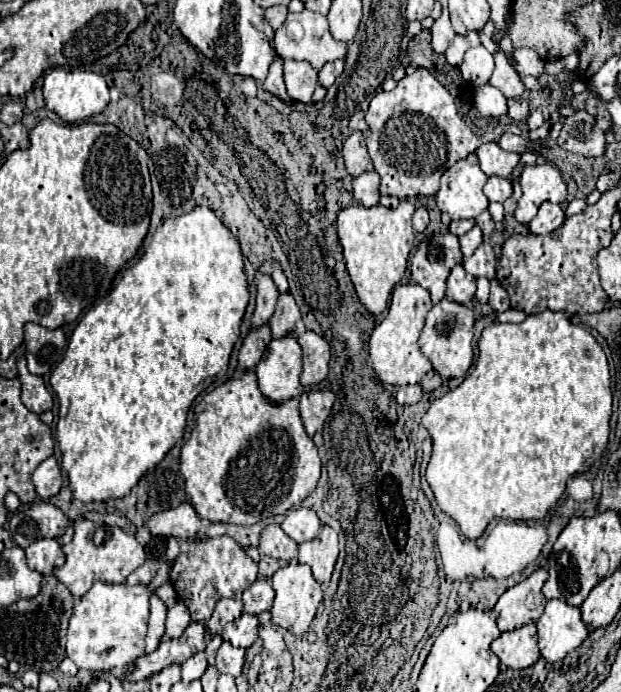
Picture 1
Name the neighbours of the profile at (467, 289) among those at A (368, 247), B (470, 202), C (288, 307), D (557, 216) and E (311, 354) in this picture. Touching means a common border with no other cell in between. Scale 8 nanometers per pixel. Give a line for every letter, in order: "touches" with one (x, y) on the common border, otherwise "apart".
A: apart
B: apart
C: apart
D: apart
E: apart

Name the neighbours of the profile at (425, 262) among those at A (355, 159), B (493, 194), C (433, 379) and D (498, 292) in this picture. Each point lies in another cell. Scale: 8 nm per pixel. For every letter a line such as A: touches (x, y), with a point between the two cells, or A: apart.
A: apart
B: apart
C: apart
D: apart

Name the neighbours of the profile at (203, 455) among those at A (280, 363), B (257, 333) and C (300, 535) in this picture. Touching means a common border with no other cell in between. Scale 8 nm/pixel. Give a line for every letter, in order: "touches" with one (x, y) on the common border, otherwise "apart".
A: touches (265, 396)
B: touches (245, 370)
C: touches (290, 509)

